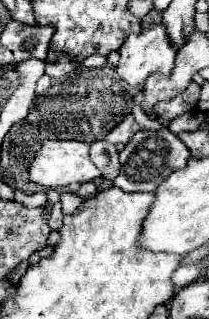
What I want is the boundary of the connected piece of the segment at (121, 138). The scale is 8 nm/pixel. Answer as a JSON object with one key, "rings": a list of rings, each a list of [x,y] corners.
{"rings":[[[128,114],[128,116],[106,136],[106,140],[112,142],[112,144],[128,144],[130,138],[132,138],[138,130],[142,130],[142,128],[140,128],[138,122],[134,120],[134,116]]]}

